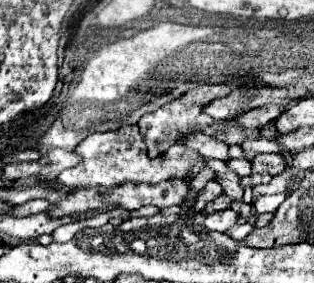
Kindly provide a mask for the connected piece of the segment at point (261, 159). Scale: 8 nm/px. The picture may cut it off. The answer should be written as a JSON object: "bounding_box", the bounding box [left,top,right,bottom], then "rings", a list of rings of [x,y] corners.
{"bounding_box":[250,154,286,176],"rings":[[[258,154],[256,158],[250,160],[250,164],[252,164],[252,174],[268,172],[270,176],[280,174],[286,168],[286,162],[280,154]]]}

